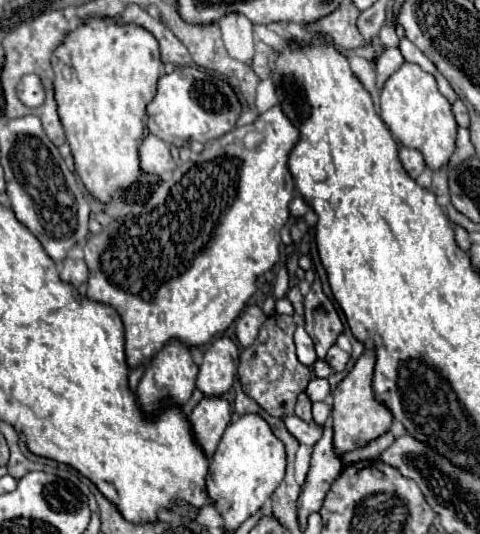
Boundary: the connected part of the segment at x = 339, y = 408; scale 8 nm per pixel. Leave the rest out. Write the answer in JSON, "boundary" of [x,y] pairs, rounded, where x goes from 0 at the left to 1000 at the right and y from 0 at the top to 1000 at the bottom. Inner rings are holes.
{"boundary":[[[758,657],[758,665],[742,676],[738,691],[708,713],[696,732],[696,848],[708,856],[742,837],[758,837],[771,826],[800,815],[817,796],[817,773],[779,747],[775,736],[775,695],[779,695],[779,657]]]}

